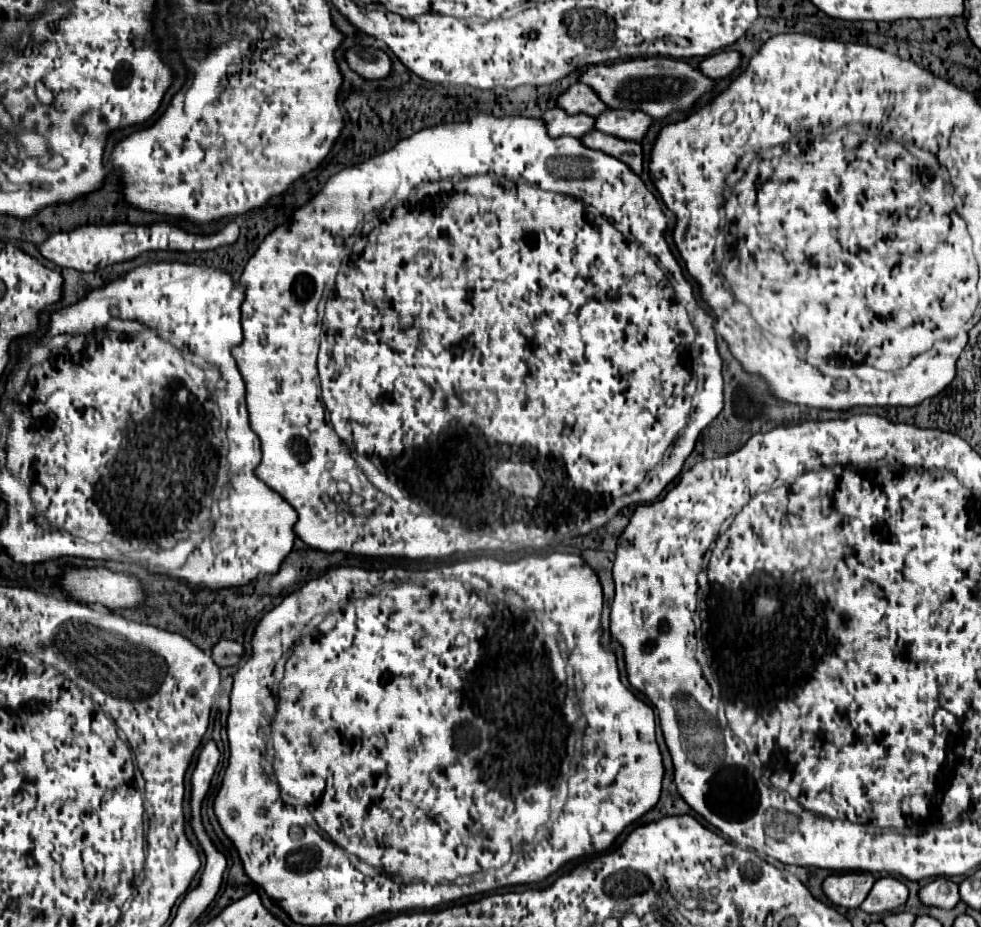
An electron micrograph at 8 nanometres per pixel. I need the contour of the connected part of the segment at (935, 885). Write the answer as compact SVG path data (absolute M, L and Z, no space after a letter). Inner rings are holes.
M937 878L919 890L919 898L927 906L953 910L961 900L959 884L955 884L953 880L947 880L947 878Z

